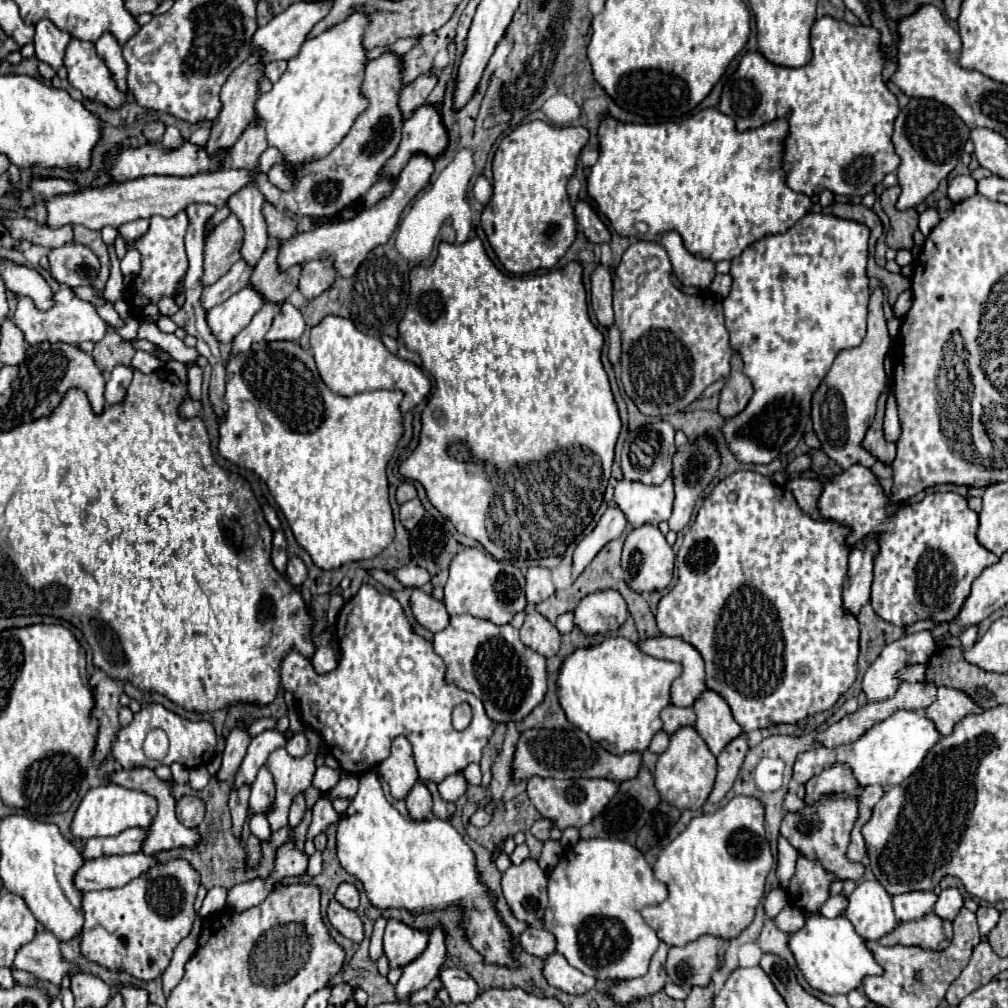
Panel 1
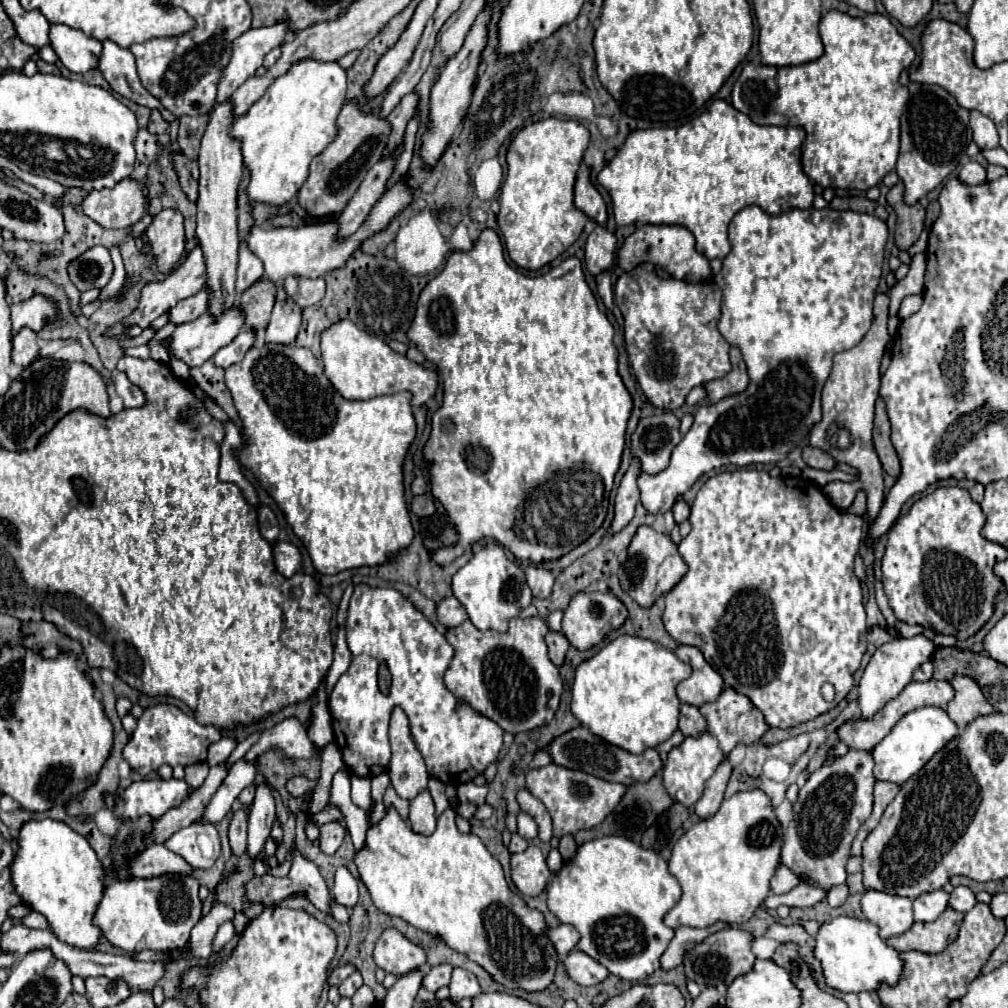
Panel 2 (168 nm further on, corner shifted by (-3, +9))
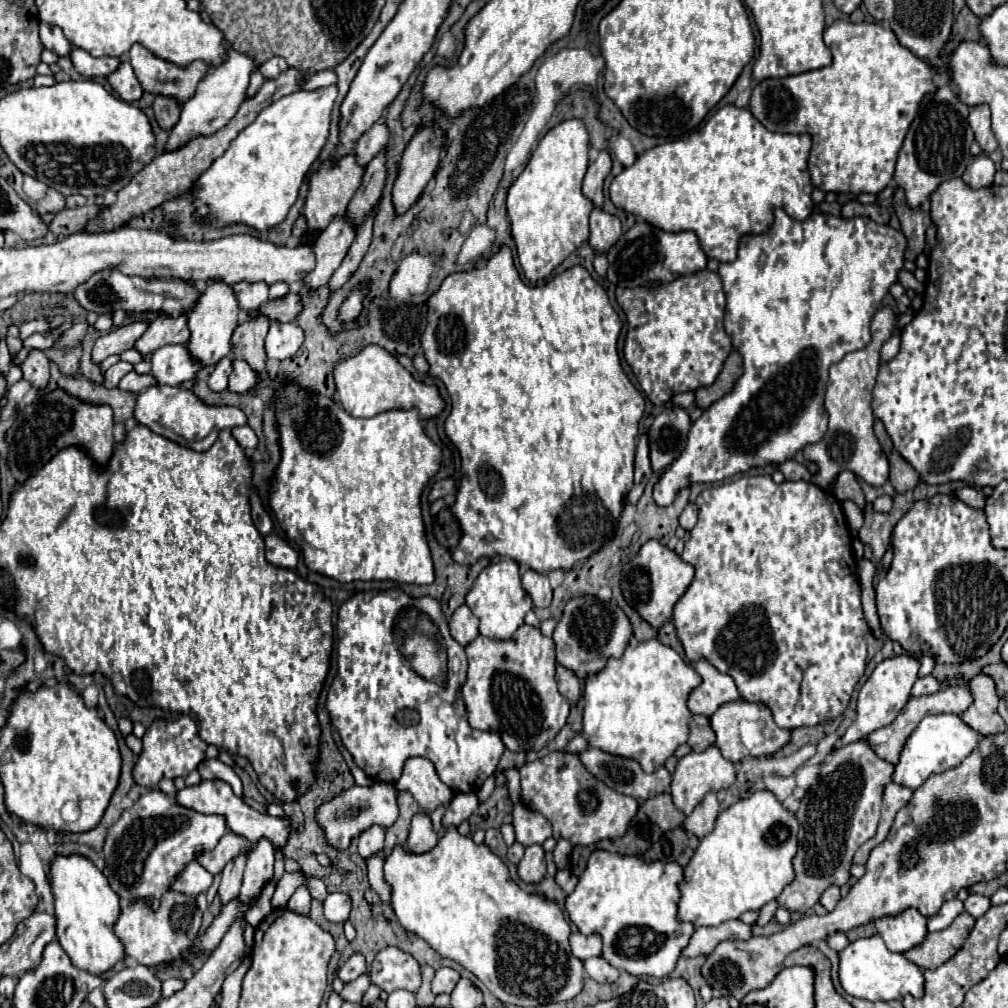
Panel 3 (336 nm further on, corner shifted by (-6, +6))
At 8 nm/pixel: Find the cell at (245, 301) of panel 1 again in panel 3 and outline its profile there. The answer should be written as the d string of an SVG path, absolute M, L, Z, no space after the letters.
M164 345L152 353L152 375L158 385L180 385L188 379L196 379L202 365L194 365L194 357L182 345Z

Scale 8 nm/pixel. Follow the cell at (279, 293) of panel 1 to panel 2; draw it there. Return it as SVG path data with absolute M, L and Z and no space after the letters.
M263 278L263 282L255 282L255 286L247 288L239 300L239 310L245 316L245 326L261 332L267 328L271 310L273 310L273 302L275 302L275 284L269 282L267 278Z

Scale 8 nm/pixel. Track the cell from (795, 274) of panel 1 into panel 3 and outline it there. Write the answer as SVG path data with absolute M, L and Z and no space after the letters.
M784 209L774 211L774 221L772 221L768 231L742 235L736 261L720 263L718 275L722 279L722 287L724 287L724 293L726 293L726 317L724 317L726 333L730 335L734 349L742 355L744 373L736 381L736 387L734 387L732 393L728 393L726 397L718 399L714 405L704 409L702 417L696 423L692 423L692 429L688 433L686 449L682 451L682 455L672 465L668 465L664 469L664 473L660 475L660 479L654 485L652 497L654 497L656 505L660 505L660 507L672 505L676 495L680 493L680 489L686 489L692 483L714 483L714 481L722 481L726 477L732 477L736 473L750 471L752 467L770 465L770 463L784 463L784 461L792 459L806 445L816 443L824 437L826 427L828 427L828 413L824 411L824 393L826 393L826 383L828 383L828 371L846 353L858 351L858 349L862 349L870 343L870 321L872 321L876 309L880 307L884 295L888 293L890 285L898 279L898 271L904 265L904 249L906 249L906 237L900 231L892 229L890 225L878 225L876 221L872 221L868 217L844 219L844 217L834 217L834 215L828 215L828 213L812 213L806 221L798 221L798 219L792 219L790 215L786 215Z

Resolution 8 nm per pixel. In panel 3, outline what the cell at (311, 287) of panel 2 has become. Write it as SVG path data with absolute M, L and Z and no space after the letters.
M288 293L282 299L268 301L264 307L260 307L260 313L278 321L296 321L302 309L304 309L304 303L302 303L300 293Z

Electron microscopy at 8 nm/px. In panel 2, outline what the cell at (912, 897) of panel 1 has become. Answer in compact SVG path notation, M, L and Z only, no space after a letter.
M935 890L931 894L921 894L913 900L915 922L933 922L941 912L949 908L949 894L945 890Z

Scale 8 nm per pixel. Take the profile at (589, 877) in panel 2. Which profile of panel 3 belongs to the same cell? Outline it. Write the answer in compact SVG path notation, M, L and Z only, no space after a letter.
M596 849L574 893L564 899L564 909L580 933L602 937L602 959L610 965L634 977L666 977L676 967L678 955L694 931L692 923L676 921L680 901L678 881L682 877L678 863L646 863L634 855Z

